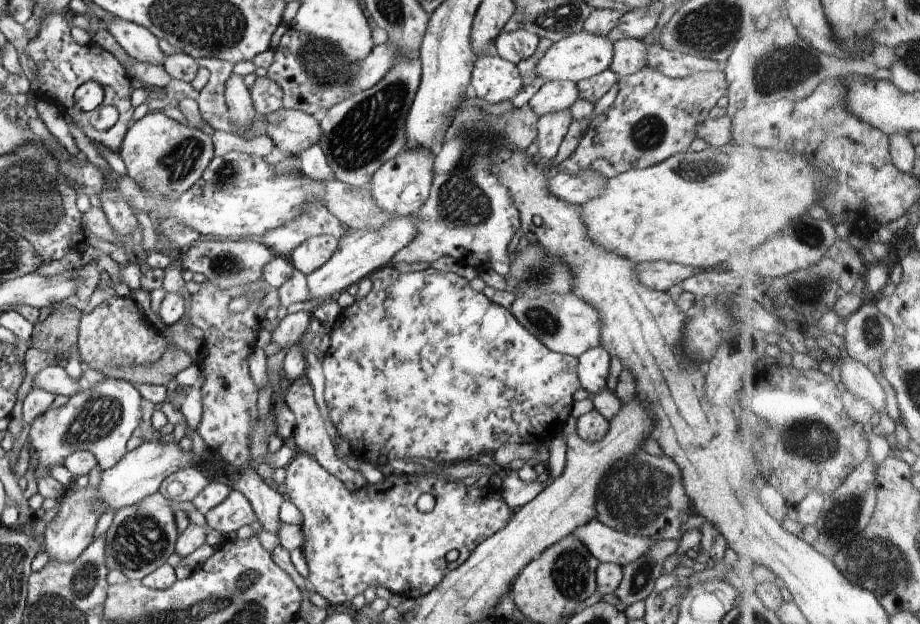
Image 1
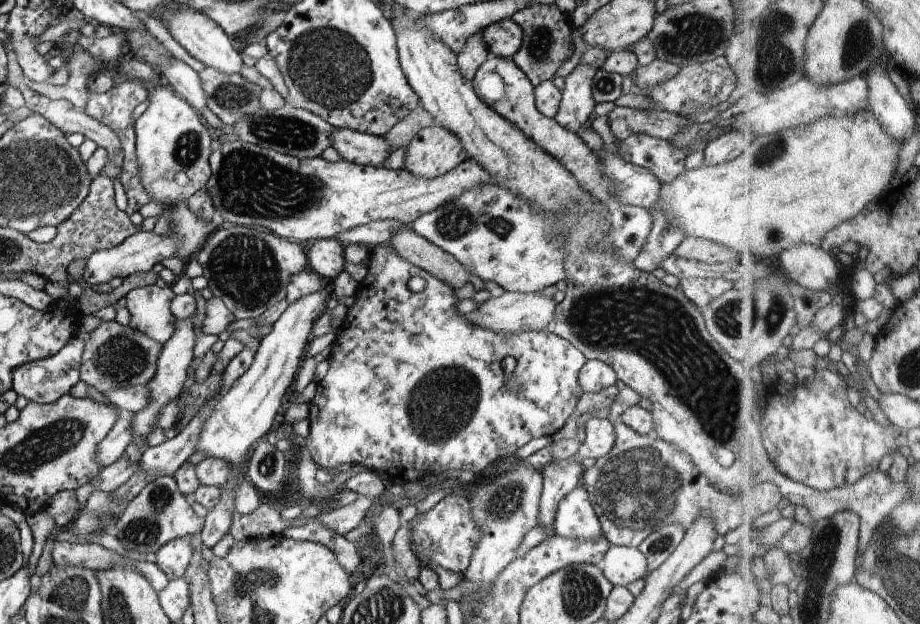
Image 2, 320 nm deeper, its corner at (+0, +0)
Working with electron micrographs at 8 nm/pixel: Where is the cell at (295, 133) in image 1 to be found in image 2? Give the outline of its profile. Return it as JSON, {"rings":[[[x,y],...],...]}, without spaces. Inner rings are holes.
{"rings":[[[336,129],[331,136],[333,146],[344,161],[359,165],[377,167],[392,153],[392,148],[385,136],[361,133],[352,129]]]}

